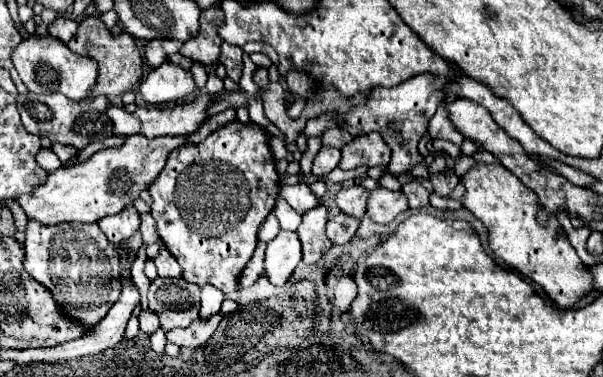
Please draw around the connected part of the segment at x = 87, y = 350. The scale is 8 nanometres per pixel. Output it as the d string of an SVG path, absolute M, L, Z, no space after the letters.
M121 270L121 284L123 284L123 292L121 292L119 300L111 306L107 316L93 328L93 334L77 338L73 342L59 344L57 350L53 350L59 354L61 360L93 356L93 354L99 354L99 352L123 342L127 322L129 322L135 306L141 304L141 294L127 270Z

